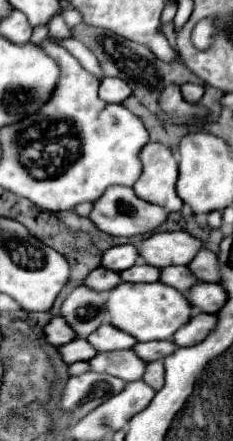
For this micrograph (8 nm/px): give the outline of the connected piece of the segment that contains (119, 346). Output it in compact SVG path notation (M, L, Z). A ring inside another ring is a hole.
M101 324L95 332L91 332L87 336L87 342L91 342L91 346L97 352L113 352L113 350L125 350L131 348L137 340L117 328L113 328L111 324Z

